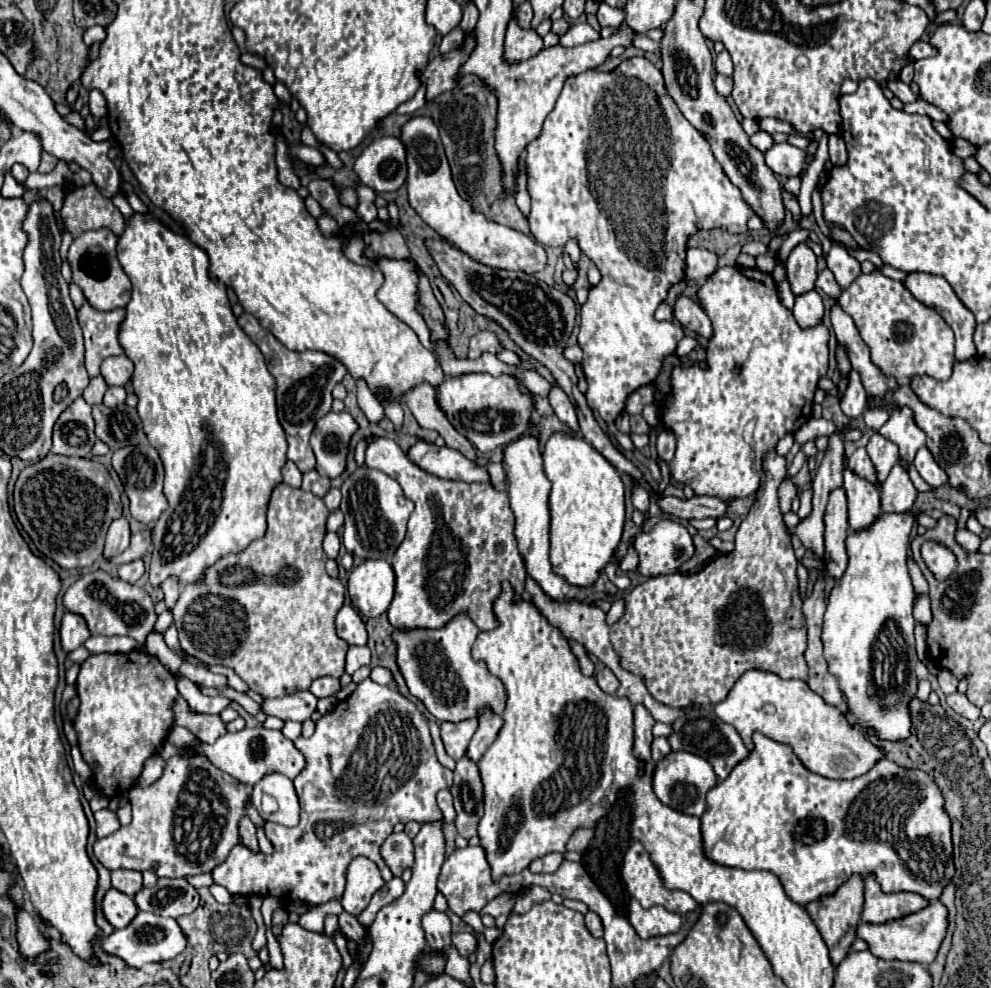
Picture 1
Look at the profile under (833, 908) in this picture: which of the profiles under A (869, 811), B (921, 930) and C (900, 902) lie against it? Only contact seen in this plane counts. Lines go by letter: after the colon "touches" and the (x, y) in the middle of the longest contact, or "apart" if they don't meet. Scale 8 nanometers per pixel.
A: touches (836, 889)
B: touches (857, 928)
C: touches (863, 899)

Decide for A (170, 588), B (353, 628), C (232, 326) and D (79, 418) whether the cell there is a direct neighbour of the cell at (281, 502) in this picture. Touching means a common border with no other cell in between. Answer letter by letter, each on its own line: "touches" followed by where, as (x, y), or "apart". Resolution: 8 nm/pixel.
A: touches (177, 598)
B: touches (336, 629)
C: touches (238, 551)
D: apart

